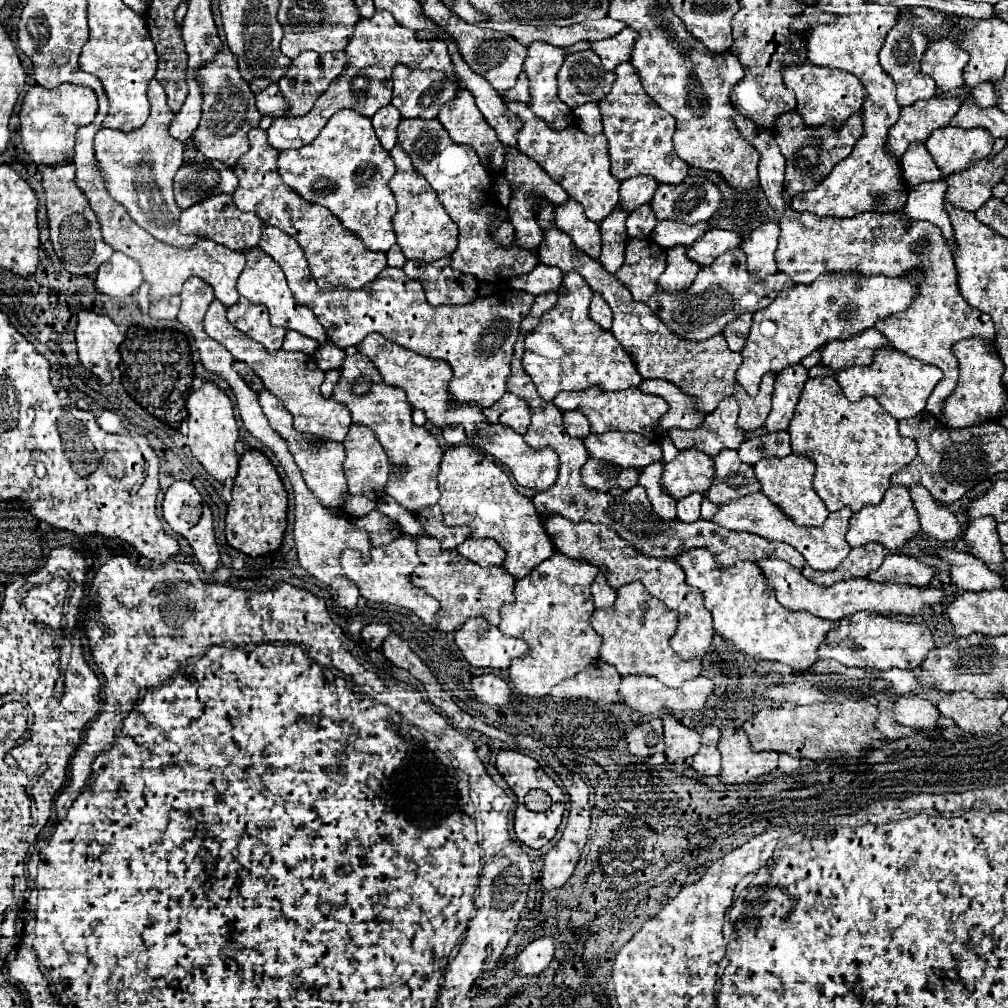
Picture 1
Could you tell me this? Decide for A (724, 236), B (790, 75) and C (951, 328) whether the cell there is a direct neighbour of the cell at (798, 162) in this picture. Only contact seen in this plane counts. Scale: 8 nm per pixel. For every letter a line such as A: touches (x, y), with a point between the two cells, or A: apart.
A: apart
B: touches (825, 123)
C: touches (784, 159)

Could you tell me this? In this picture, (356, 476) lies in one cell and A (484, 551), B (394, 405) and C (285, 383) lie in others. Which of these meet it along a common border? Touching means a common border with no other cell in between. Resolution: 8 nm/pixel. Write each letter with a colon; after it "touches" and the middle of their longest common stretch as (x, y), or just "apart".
A: apart
B: touches (378, 441)
C: touches (347, 433)

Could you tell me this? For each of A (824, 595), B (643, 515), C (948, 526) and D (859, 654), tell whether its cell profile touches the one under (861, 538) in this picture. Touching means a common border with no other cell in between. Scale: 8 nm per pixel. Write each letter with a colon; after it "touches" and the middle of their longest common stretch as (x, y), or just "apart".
A: apart
B: touches (870, 542)
C: touches (914, 507)
D: apart

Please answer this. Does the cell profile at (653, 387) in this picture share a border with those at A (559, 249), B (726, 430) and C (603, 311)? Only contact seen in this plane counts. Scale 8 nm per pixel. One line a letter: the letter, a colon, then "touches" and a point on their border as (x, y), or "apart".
A: touches (681, 390)
B: touches (688, 429)
C: apart

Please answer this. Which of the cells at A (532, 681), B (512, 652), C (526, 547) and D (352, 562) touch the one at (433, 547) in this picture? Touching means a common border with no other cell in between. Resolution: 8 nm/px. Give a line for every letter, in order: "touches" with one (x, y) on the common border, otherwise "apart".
A: touches (507, 602)
B: touches (477, 616)
C: touches (508, 572)
D: touches (421, 587)

